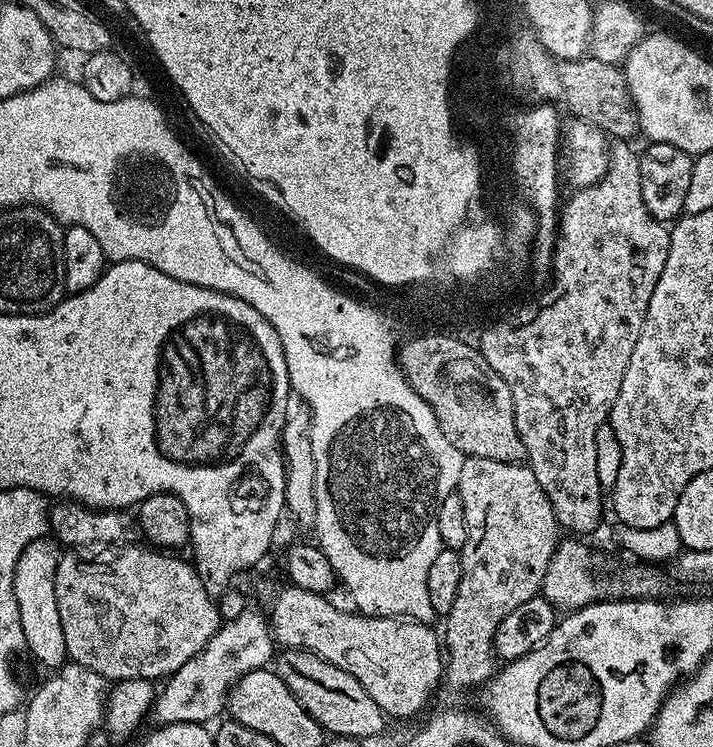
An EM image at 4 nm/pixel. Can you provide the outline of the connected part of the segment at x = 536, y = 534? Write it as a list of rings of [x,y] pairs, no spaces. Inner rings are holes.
[[[469,456],[462,462],[458,494],[462,498],[462,506],[466,510],[466,542],[463,548],[459,549],[460,561],[462,562],[462,583],[458,586],[458,598],[454,598],[454,606],[450,606],[448,615],[443,617],[442,620],[442,624],[444,624],[444,632],[442,628],[442,644],[446,649],[446,684],[449,684],[452,688],[477,687],[476,689],[479,689],[492,679],[493,672],[497,671],[498,668],[494,634],[498,630],[502,618],[506,618],[506,614],[510,614],[510,610],[518,610],[518,606],[522,606],[522,602],[530,602],[530,598],[541,595],[544,579],[546,578],[546,570],[550,566],[554,550],[561,539],[562,529],[556,523],[556,515],[550,506],[550,498],[546,498],[546,490],[542,490],[538,478],[534,478],[534,474],[527,463],[494,462],[494,458]]]

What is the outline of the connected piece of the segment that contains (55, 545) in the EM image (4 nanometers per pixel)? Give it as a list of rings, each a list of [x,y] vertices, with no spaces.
[[[50,536],[35,539],[22,550],[14,570],[14,596],[18,603],[25,649],[48,668],[46,670],[58,669],[67,661],[66,640],[54,589],[61,555],[62,548],[58,540]]]

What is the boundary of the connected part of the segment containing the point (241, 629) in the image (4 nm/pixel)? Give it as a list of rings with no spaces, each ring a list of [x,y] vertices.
[[[247,610],[240,618],[221,623],[220,629],[210,642],[186,666],[167,677],[164,689],[155,697],[154,716],[161,725],[172,723],[198,723],[207,725],[208,720],[225,711],[228,693],[242,677],[256,668],[268,668],[272,660],[274,637],[267,619],[253,610]]]

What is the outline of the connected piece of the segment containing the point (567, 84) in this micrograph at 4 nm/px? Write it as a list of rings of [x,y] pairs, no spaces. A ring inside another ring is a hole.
[[[591,54],[585,55],[583,58],[578,60],[570,60],[560,65],[560,90],[564,92],[563,103],[565,105],[568,104],[568,108],[572,111],[571,115],[575,117],[577,120],[585,120],[586,122],[590,122],[596,128],[603,128],[605,130],[611,130],[611,128],[616,128],[616,137],[615,139],[620,142],[628,142],[633,138],[632,135],[637,135],[638,125],[636,122],[636,105],[632,102],[632,95],[628,93],[628,83],[626,82],[626,78],[624,77],[623,71],[615,64],[607,64],[606,62],[598,62],[595,60]]]

